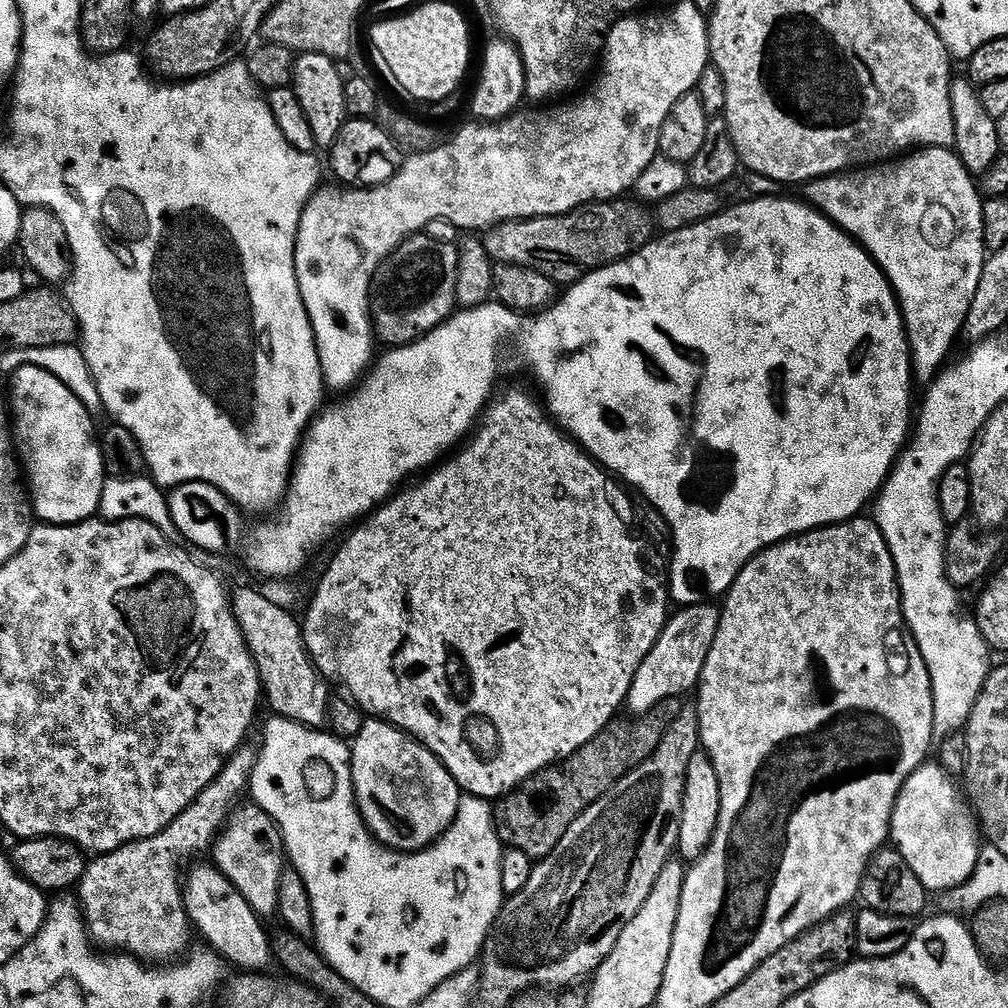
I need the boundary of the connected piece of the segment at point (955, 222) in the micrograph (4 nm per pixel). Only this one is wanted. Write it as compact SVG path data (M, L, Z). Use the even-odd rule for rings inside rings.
M926 148L913 151L895 162L884 162L879 166L868 166L863 170L849 170L835 176L823 176L820 180L814 180L807 185L807 203L813 208L824 213L833 224L847 232L856 243L861 244L871 256L876 259L876 265L888 276L892 288L896 291L896 299L900 301L900 308L904 311L904 323L908 330L908 342L912 345L912 366L917 377L925 382L931 382L940 375L942 369L949 363L948 355L956 344L960 332L965 331L968 315L970 314L975 295L978 294L978 284L982 282L984 266L986 263L986 243L984 239L984 205L980 200L980 192L976 189L973 173L960 160L959 155L951 148Z

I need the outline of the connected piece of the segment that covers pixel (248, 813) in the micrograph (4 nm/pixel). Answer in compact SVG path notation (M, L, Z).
M255 802L246 804L233 811L226 827L221 831L214 845L214 864L220 872L226 874L238 894L242 894L246 902L250 902L257 916L275 917L280 906L274 906L274 902L280 902L280 883L284 880L286 871L284 836L276 825L276 819L266 814L266 810L262 810Z

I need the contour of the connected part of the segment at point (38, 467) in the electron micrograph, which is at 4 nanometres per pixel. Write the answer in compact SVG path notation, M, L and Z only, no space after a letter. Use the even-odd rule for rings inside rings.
M25 362L12 376L10 412L14 417L14 440L30 481L35 515L45 524L81 524L84 520L93 519L100 511L106 481L105 449L99 439L92 440L96 436L96 428L92 425L93 413L76 397L74 390L66 386L66 382L31 362Z

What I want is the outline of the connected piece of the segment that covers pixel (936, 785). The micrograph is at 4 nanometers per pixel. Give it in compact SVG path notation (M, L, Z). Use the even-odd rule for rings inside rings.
M932 763L917 769L897 798L891 839L929 893L943 894L974 874L982 851L982 828L969 801L956 789L955 779L939 763Z

